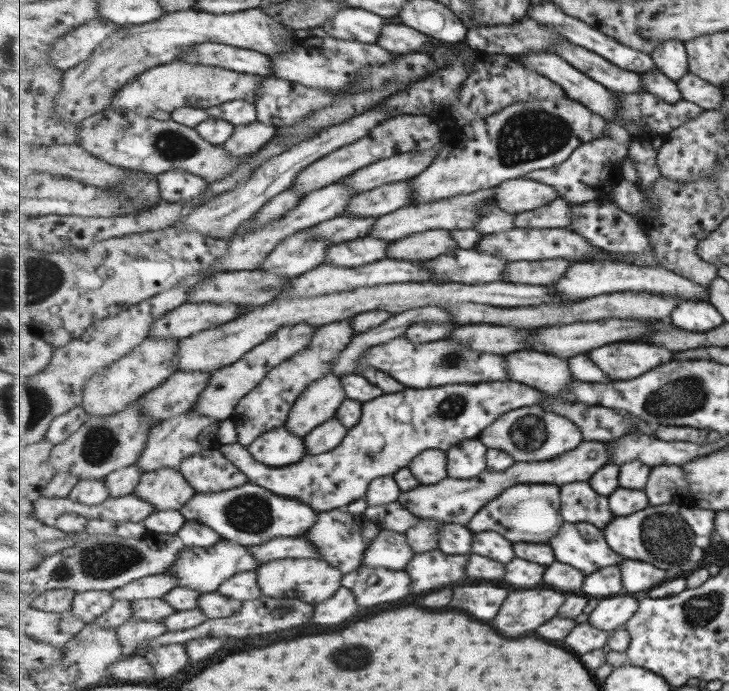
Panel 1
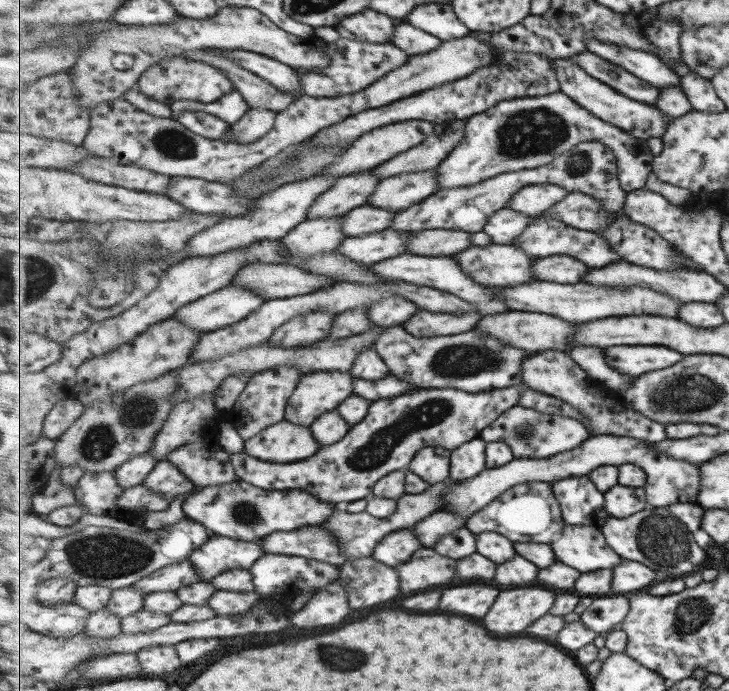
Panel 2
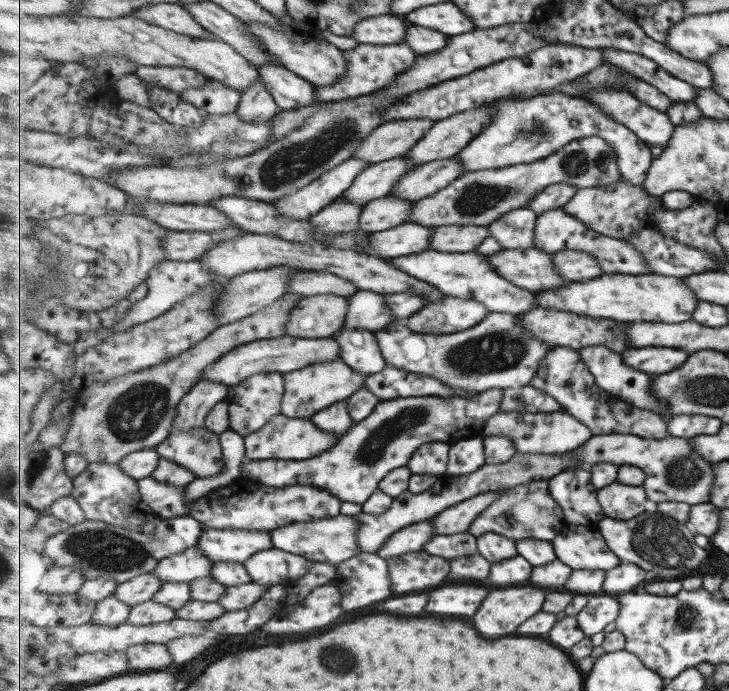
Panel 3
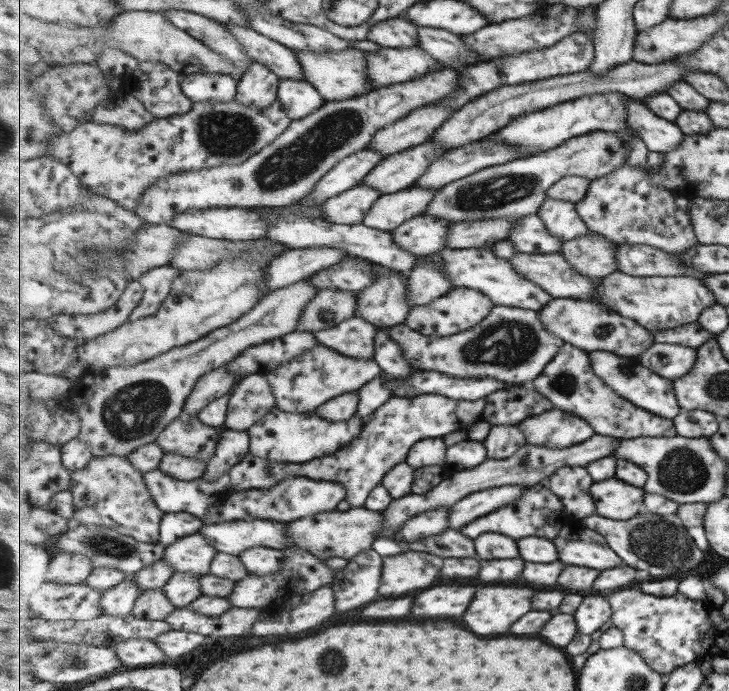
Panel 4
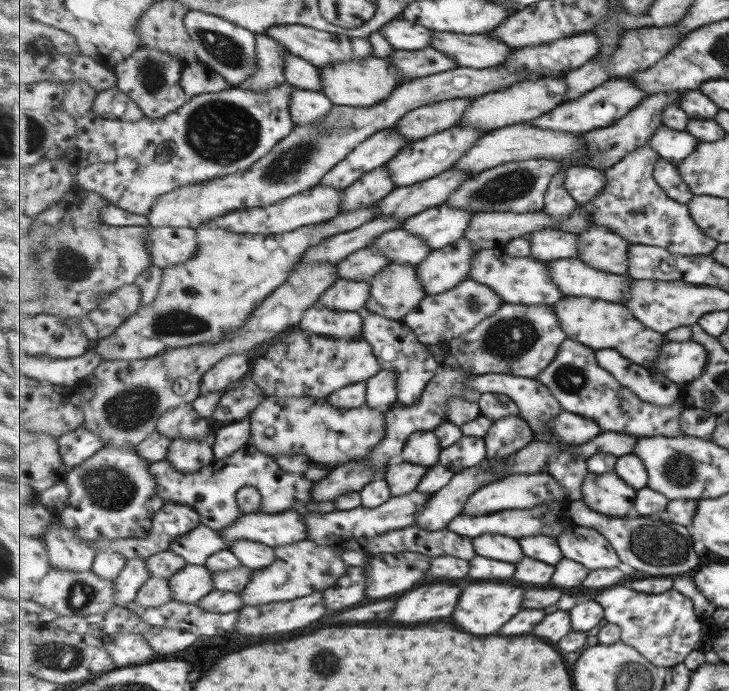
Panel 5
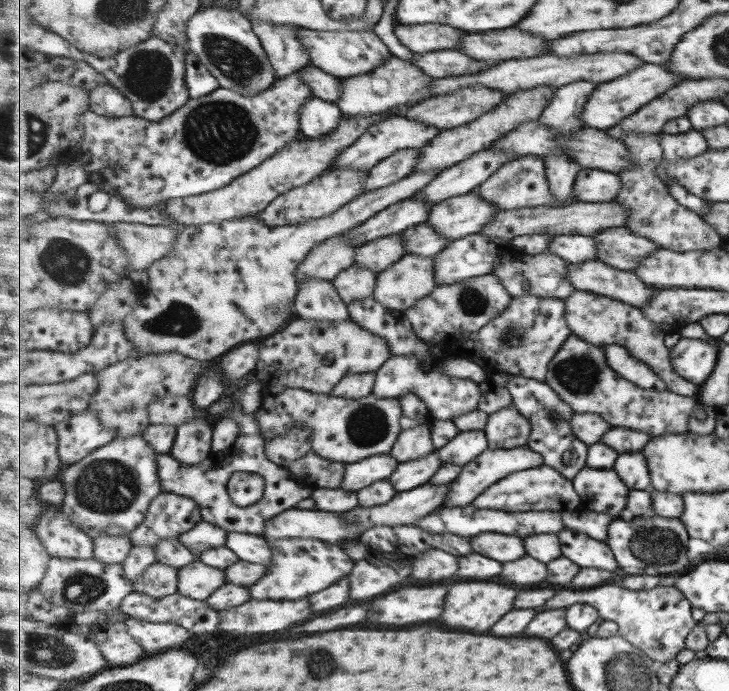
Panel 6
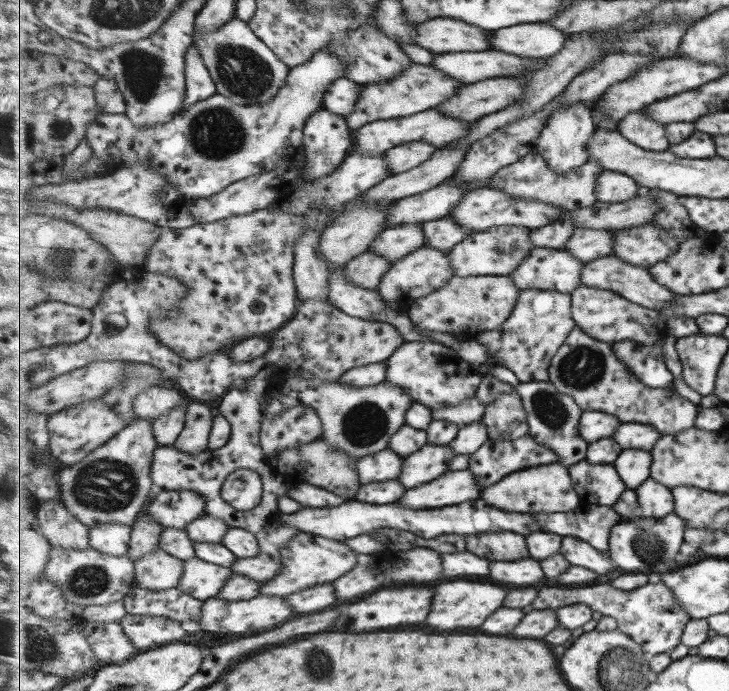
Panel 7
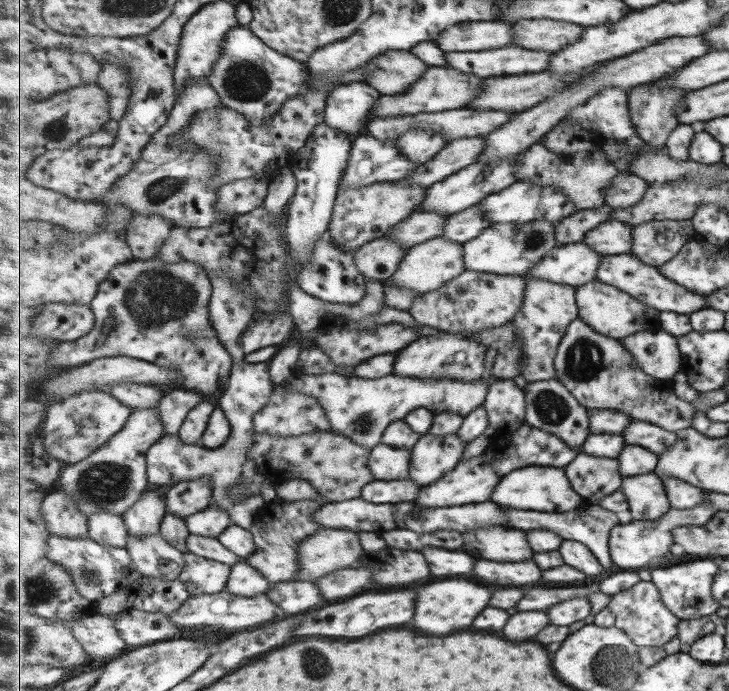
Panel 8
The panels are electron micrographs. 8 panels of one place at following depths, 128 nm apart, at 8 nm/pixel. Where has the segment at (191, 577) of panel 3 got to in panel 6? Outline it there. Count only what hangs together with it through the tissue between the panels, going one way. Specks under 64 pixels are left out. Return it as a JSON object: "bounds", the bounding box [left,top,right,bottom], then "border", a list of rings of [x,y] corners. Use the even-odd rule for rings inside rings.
{"bounds":[179,520,228,556],"border":[[[201,520],[189,532],[183,533],[179,541],[187,545],[195,555],[201,556],[201,553],[209,549],[225,547],[228,543],[228,533],[219,525]]]}

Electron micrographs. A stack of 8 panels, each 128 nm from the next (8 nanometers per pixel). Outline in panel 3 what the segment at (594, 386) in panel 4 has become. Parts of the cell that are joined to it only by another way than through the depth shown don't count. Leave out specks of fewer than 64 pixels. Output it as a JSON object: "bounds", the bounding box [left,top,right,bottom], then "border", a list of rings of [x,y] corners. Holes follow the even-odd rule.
{"bounds":[532,347,671,440],"border":[[[554,347],[553,352],[549,352],[541,362],[541,368],[532,382],[535,388],[556,398],[569,414],[577,416],[579,420],[585,420],[585,424],[589,424],[589,428],[593,428],[593,432],[597,434],[619,432],[619,434],[637,434],[657,440],[671,436],[669,424],[659,414],[653,414],[649,410],[639,410],[628,402],[619,402],[616,395],[601,389],[581,354],[571,347]]]}

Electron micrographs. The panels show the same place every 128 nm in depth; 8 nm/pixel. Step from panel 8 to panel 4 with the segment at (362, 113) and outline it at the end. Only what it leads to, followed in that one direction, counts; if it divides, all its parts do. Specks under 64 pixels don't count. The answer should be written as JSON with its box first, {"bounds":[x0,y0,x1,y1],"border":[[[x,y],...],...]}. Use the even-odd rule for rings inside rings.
{"bounds":[225,24,305,80],"border":[[[225,24],[237,39],[247,55],[251,57],[251,62],[265,63],[273,69],[280,78],[291,78],[291,80],[305,80],[305,69],[299,63],[297,52],[287,48],[284,44],[271,40],[265,34],[253,30],[251,26],[237,26],[237,24]]]}

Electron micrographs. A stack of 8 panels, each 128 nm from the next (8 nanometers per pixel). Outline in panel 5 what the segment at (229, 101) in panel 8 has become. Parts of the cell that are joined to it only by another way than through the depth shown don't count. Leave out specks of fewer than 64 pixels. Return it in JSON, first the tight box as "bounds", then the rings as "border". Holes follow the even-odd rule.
{"bounds":[184,11,259,87],"border":[[[203,11],[188,12],[184,23],[195,42],[199,59],[222,74],[231,87],[241,86],[259,70],[256,32],[243,28],[225,17],[217,16],[215,13]]]}

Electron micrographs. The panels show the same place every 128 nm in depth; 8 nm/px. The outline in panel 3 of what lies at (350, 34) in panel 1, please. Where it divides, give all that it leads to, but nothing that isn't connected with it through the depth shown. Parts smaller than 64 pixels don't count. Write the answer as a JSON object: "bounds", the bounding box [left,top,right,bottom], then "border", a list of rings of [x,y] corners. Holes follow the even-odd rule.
{"bounds":[352,16,407,44],"border":[[[371,16],[355,26],[352,36],[363,44],[401,44],[407,38],[407,24],[397,16]]]}

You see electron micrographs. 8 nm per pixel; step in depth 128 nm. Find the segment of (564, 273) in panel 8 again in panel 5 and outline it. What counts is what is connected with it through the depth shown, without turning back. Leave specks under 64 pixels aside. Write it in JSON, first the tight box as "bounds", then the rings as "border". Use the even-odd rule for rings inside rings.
{"bounds":[468,247,565,305],"border":[[[504,247],[479,250],[471,262],[471,272],[468,278],[495,289],[505,303],[555,305],[565,297],[559,285],[553,281],[553,275],[545,261],[532,256],[511,256],[505,252]]]}

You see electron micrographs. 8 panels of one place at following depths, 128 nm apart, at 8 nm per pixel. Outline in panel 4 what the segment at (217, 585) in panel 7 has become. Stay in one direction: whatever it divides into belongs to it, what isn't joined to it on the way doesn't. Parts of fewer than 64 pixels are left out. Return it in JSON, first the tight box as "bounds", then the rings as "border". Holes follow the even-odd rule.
{"bounds":[163,572,204,607],"border":[[[176,572],[163,590],[176,607],[189,607],[204,596],[201,578],[193,573]]]}

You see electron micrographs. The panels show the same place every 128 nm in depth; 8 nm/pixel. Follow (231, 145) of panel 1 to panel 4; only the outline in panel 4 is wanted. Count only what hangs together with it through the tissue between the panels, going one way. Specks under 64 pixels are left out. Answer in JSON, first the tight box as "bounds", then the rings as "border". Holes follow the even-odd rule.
{"bounds":[237,62,280,108],"border":[[[253,62],[238,81],[237,101],[252,108],[267,108],[278,98],[280,76],[269,65]]]}

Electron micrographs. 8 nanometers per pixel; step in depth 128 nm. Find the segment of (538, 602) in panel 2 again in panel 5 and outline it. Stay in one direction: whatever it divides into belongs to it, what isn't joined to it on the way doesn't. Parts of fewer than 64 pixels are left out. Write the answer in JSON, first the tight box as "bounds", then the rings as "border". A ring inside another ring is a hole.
{"bounds":[453,582,523,634],"border":[[[483,582],[483,584],[469,584],[465,586],[461,600],[453,612],[453,620],[473,634],[497,634],[515,614],[521,612],[523,604],[523,590],[515,586],[505,586],[497,582]]]}

